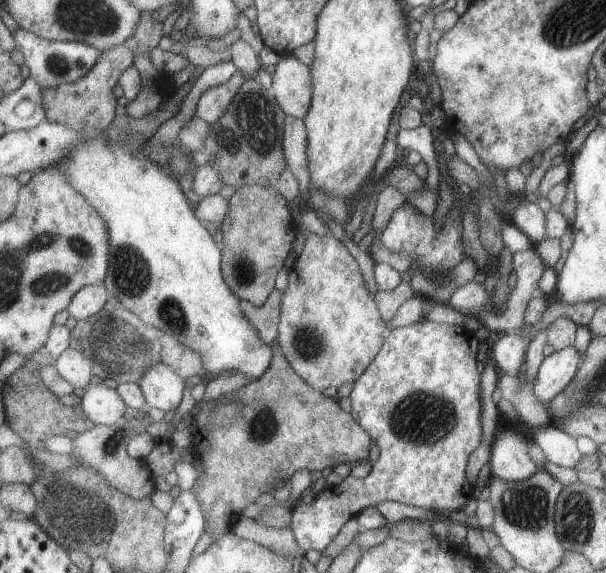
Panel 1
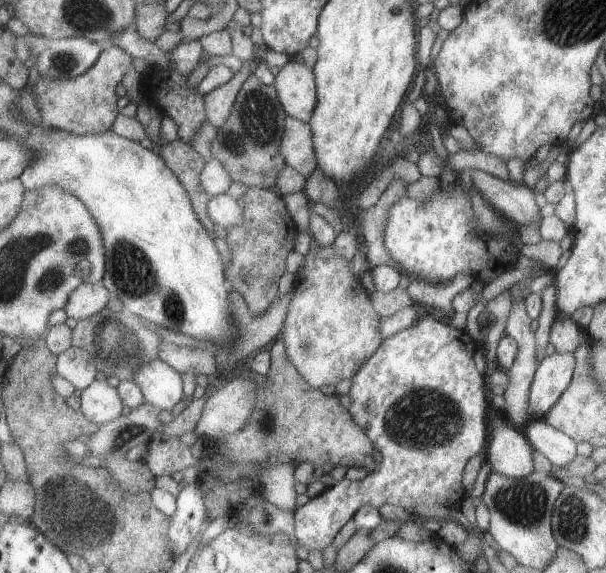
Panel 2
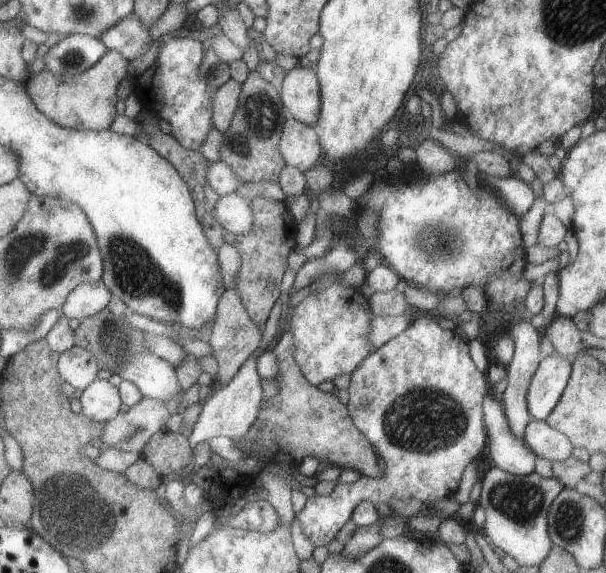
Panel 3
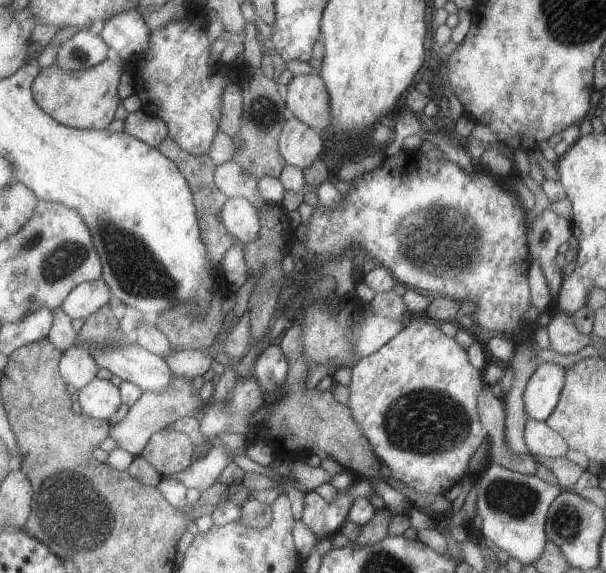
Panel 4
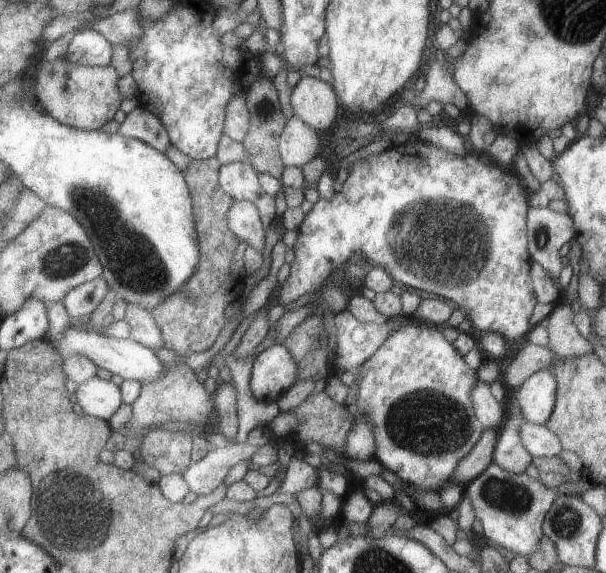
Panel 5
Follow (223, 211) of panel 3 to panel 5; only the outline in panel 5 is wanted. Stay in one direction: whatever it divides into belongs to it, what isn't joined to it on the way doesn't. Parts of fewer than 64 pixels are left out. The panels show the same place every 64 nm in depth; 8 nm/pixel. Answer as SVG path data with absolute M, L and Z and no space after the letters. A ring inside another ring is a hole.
M234 199L234 204L228 210L228 226L246 244L263 252L266 245L266 228L260 218L258 208L250 201Z

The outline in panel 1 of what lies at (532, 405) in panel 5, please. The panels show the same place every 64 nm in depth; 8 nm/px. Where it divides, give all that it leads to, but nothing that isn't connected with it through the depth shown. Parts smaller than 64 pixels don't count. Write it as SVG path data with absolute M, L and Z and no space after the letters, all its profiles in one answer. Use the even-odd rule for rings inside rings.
M575 346L545 355L532 382L532 390L538 402L548 406L558 394L564 392L574 380L580 365L580 352Z

